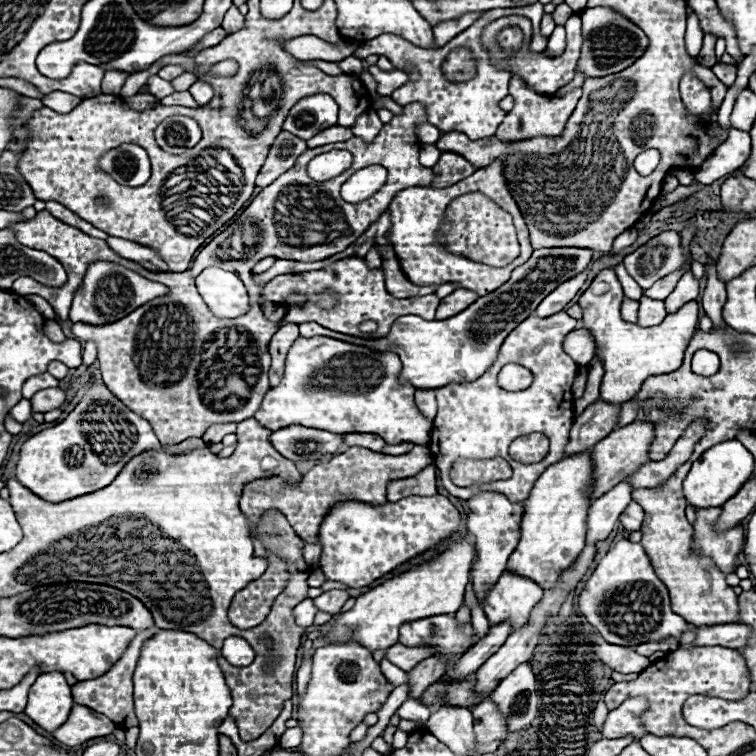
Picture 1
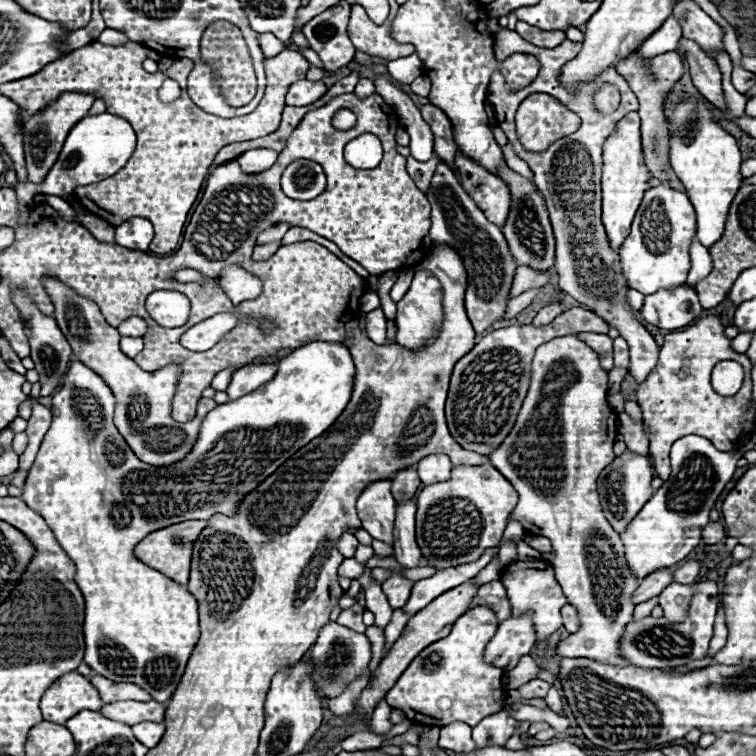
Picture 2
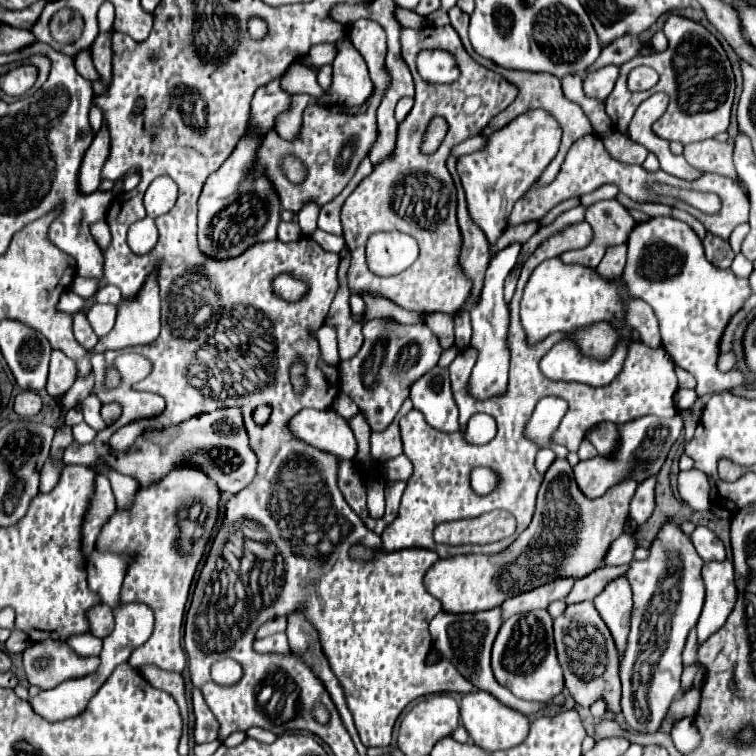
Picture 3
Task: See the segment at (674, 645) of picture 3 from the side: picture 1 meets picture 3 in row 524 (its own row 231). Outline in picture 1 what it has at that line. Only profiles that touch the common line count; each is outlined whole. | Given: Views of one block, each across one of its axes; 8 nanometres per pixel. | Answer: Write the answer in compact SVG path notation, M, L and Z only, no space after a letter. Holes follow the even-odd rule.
M674 230L660 232L658 236L650 238L644 246L624 258L624 266L628 274L642 286L650 288L662 276L684 268L688 256L682 250L680 234Z

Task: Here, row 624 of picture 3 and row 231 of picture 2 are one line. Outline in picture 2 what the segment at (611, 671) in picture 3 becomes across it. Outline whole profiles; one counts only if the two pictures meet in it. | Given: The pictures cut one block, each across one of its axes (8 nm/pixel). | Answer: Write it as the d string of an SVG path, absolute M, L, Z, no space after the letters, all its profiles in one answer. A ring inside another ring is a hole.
M502 28L494 36L494 40L496 40L498 60L506 60L506 56L512 56L514 52L522 52L522 54L536 56L540 62L540 74L534 78L534 82L530 86L520 88L520 90L506 88L502 72L494 72L490 86L488 86L488 100L494 106L498 126L506 132L508 140L514 146L514 152L524 162L528 162L530 170L534 172L534 184L538 186L538 190L542 192L542 196L546 200L554 236L556 236L556 264L554 266L560 274L560 290L570 294L580 304L586 304L594 314L602 316L602 320L606 320L606 324L610 328L616 328L620 332L620 336L630 346L630 372L636 378L636 382L640 384L650 374L650 368L656 366L660 346L654 342L652 334L640 322L636 322L632 316L632 306L626 300L626 294L630 288L626 288L626 276L622 276L620 256L610 248L610 242L608 242L608 236L606 236L606 230L602 224L602 194L600 194L602 144L612 134L612 130L616 128L616 124L622 116L638 110L638 100L636 100L634 92L630 90L630 86L626 84L626 80L614 68L608 68L606 72L602 72L594 82L588 82L584 86L584 92L578 92L576 96L568 94L566 88L558 82L558 74L560 74L560 68L582 50L580 42L564 40L560 46L548 50L548 48L538 48L538 46L522 40L514 30L508 30L508 28ZM604 84L616 86L622 94L620 106L612 114L600 114L594 106L594 94ZM536 92L546 92L546 94L554 96L556 100L562 100L562 104L566 104L566 108L576 112L582 120L580 128L574 134L556 140L554 144L548 146L546 152L526 152L518 140L516 126L514 126L514 114L516 114L518 104L526 96L536 94Z

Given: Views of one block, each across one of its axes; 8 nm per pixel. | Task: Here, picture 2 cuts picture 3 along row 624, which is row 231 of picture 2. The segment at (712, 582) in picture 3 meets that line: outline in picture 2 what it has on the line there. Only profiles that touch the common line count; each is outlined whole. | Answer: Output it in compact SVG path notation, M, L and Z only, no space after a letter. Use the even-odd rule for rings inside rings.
M686 98L676 102L668 112L668 158L676 176L684 182L690 202L698 214L698 234L696 238L710 248L716 244L724 232L724 222L728 206L734 200L742 176L740 176L740 150L736 140L714 120L712 108L706 104L706 98Z

